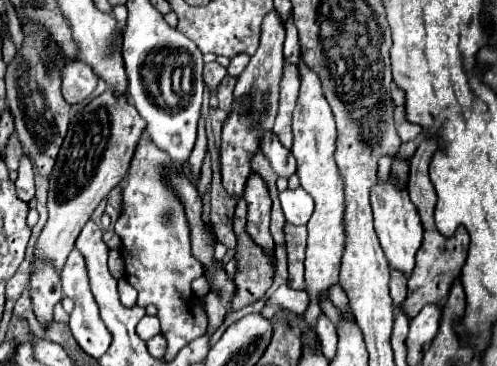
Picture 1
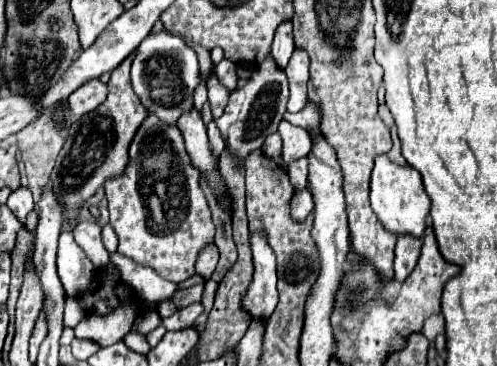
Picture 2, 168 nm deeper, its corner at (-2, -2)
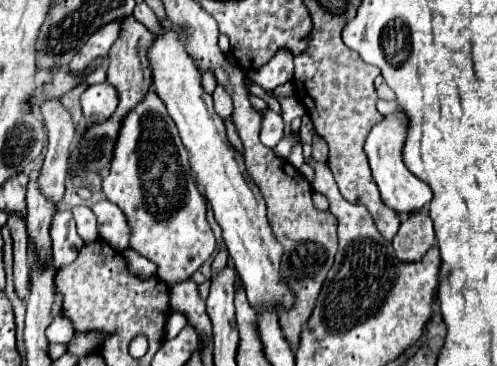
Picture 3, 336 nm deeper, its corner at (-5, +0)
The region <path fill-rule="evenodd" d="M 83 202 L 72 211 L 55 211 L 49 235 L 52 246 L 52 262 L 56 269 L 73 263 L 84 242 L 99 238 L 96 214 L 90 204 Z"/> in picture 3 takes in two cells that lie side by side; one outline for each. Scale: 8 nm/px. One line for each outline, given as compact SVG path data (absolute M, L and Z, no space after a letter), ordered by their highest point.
M83 202L72 209L73 219L77 225L77 232L80 238L86 243L95 242L99 238L96 214L93 213L90 204Z
M58 209L55 211L49 235L52 246L52 262L55 268L60 269L60 267L73 263L85 241L77 232L77 225L71 211Z

